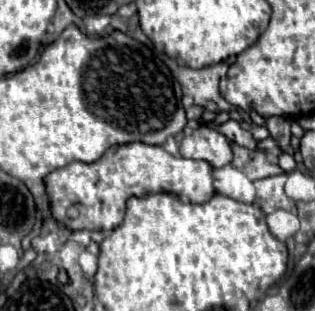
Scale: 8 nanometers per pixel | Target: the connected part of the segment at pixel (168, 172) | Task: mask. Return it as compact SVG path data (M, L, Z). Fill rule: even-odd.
M128 143L128 145L110 147L94 163L80 163L80 161L76 161L76 163L70 163L68 167L52 171L46 177L46 193L50 197L52 217L56 221L62 221L72 231L78 231L78 229L88 229L88 231L102 231L104 229L104 231L112 231L112 229L116 229L122 223L124 205L126 205L128 197L132 197L132 195L142 197L146 193L162 193L162 191L166 191L166 193L174 193L182 203L206 203L212 195L216 195L212 171L214 171L214 167L210 163L170 155L160 145Z

